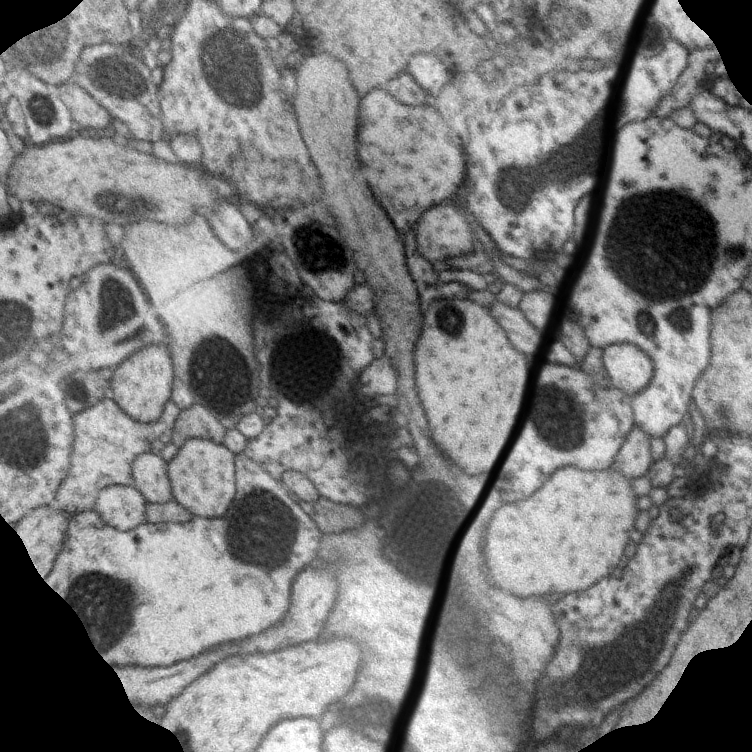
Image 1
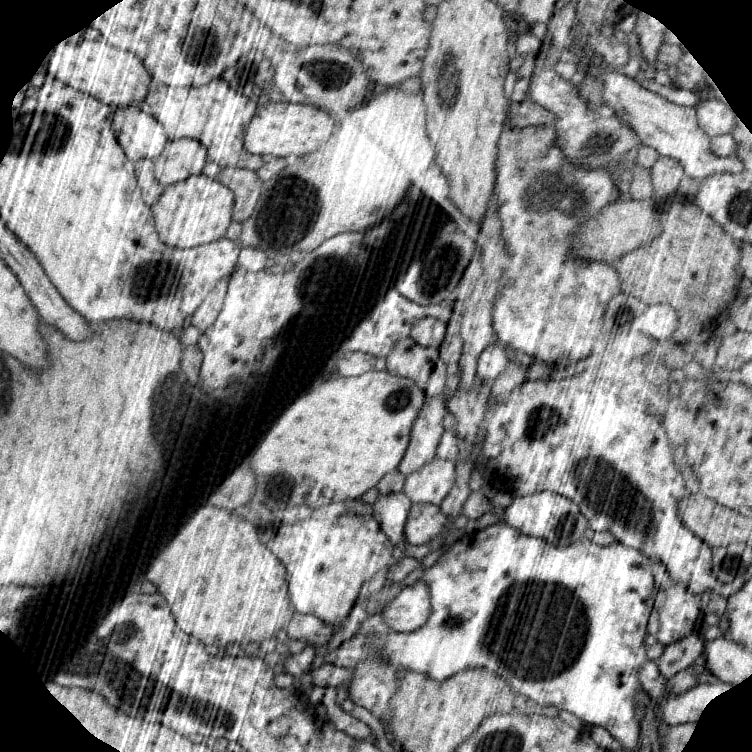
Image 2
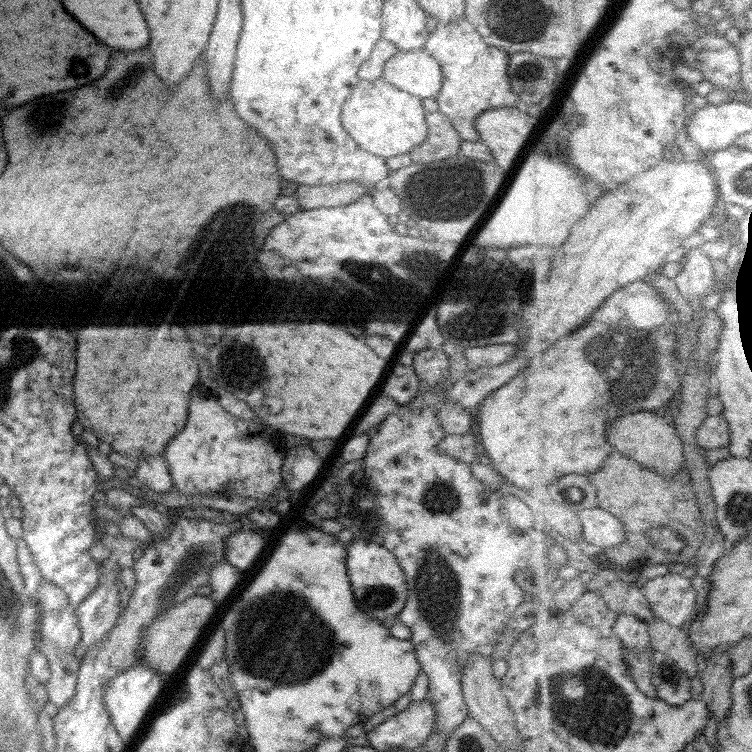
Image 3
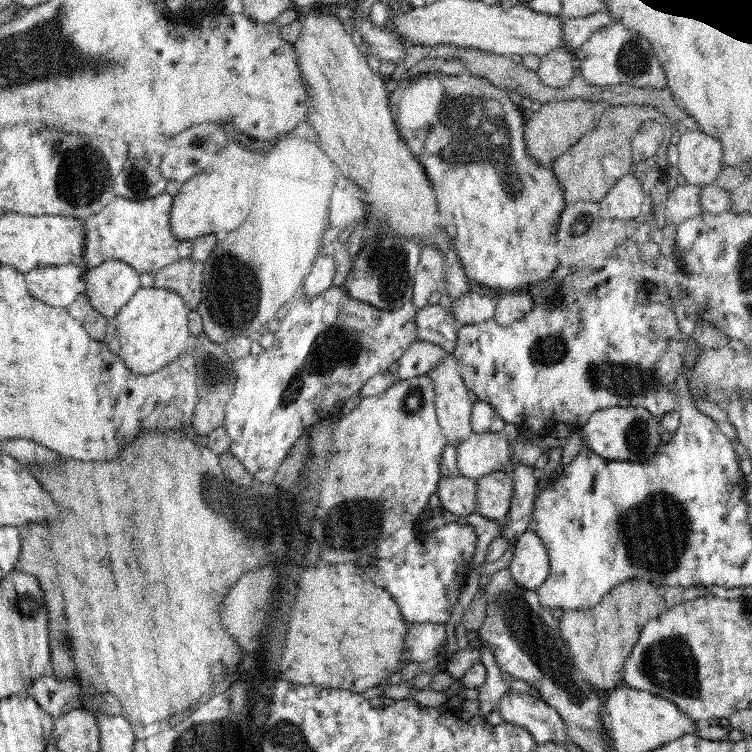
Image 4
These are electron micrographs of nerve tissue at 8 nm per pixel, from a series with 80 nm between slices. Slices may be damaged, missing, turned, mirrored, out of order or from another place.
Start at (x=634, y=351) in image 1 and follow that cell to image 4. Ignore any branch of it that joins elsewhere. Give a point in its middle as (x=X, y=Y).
(x=530, y=567)

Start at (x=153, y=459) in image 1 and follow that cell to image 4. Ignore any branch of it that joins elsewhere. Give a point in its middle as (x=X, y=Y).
(x=110, y=287)

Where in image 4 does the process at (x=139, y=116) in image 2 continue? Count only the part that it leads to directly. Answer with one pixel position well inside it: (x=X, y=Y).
(x=55, y=287)

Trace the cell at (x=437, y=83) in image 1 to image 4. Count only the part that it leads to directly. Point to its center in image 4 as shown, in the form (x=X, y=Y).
(x=623, y=200)

